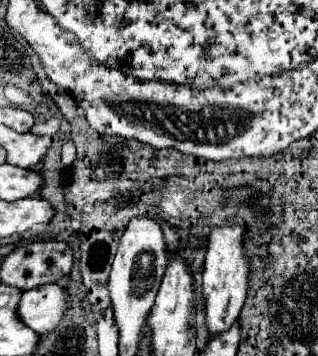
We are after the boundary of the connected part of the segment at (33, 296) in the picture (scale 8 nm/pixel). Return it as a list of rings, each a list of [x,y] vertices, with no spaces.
[[[55,283],[23,291],[17,305],[17,317],[39,335],[45,335],[51,329],[55,329],[65,311],[67,293]]]

